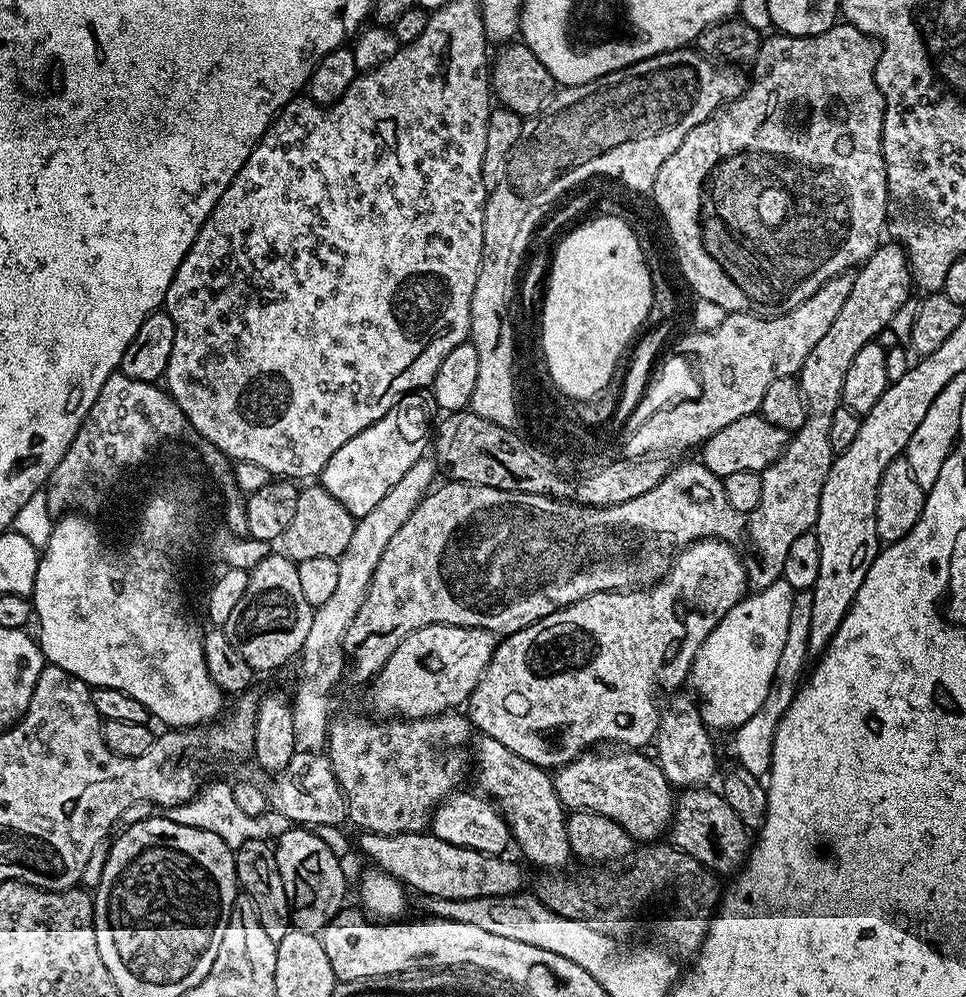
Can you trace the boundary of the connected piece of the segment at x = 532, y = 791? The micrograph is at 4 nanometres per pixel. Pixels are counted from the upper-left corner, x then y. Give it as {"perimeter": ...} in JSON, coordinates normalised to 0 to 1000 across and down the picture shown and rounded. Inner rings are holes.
{"perimeter":[[[500,736],[492,739],[491,749],[487,754],[487,762],[491,767],[491,774],[493,770],[494,787],[492,786],[492,789],[504,798],[522,817],[529,842],[532,844],[533,850],[534,847],[538,850],[539,857],[549,866],[563,871],[559,873],[584,873],[588,866],[593,866],[594,860],[590,841],[586,837],[588,818],[584,805],[580,803],[576,795],[572,779],[564,771],[558,770],[556,766],[545,764],[545,760],[536,760],[536,756],[532,756],[532,752],[520,748],[520,744],[516,744],[516,740],[507,740]]]}

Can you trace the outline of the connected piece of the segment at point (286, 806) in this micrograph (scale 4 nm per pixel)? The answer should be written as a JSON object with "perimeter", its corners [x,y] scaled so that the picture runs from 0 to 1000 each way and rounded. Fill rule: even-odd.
{"perimeter":[[[308,752],[304,760],[296,768],[296,772],[285,775],[281,779],[282,787],[276,787],[276,805],[281,813],[286,813],[288,817],[295,818],[298,824],[306,828],[327,828],[323,826],[332,826],[340,830],[343,826],[357,825],[360,822],[360,804],[356,800],[356,794],[350,788],[350,780],[346,780],[344,766],[340,763],[339,757],[331,754],[317,754]]]}

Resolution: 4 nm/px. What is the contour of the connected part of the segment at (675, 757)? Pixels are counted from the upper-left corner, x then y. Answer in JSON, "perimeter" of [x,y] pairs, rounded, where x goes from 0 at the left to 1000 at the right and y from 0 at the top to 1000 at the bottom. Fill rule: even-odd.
{"perimeter":[[[700,696],[695,699],[696,702],[683,715],[683,727],[679,733],[677,743],[678,761],[681,763],[683,771],[689,776],[693,786],[697,791],[707,792],[709,790],[724,790],[734,785],[733,781],[741,774],[741,750],[737,747],[738,735],[732,726],[725,719],[725,708],[719,701],[715,702],[712,698]]]}

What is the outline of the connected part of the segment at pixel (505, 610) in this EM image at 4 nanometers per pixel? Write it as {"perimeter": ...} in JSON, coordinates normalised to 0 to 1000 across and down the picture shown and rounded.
{"perimeter":[[[927,243],[912,244],[905,255],[889,266],[882,279],[880,295],[876,303],[872,303],[872,311],[867,311],[867,319],[863,319],[859,331],[847,339],[847,347],[843,347],[843,351],[834,355],[834,363],[830,363],[826,380],[836,414],[825,433],[819,434],[811,455],[787,473],[789,504],[785,504],[781,512],[759,514],[756,504],[752,504],[748,480],[727,463],[700,465],[681,487],[669,495],[629,509],[605,509],[567,496],[525,493],[472,481],[461,483],[457,489],[451,487],[444,492],[424,520],[416,524],[412,536],[404,540],[400,552],[395,552],[379,600],[356,637],[357,651],[369,650],[377,661],[378,672],[388,676],[395,672],[400,660],[412,652],[412,644],[437,628],[461,626],[498,630],[514,636],[535,634],[611,596],[678,587],[686,579],[694,560],[722,542],[751,542],[768,556],[773,585],[783,592],[797,588],[811,579],[818,548],[830,540],[830,536],[844,531],[851,487],[855,487],[863,460],[859,426],[863,423],[863,411],[872,407],[876,371],[880,371],[884,355],[888,355],[892,347],[904,344],[910,338],[907,336],[931,315],[932,308],[940,301],[940,292],[945,289],[942,258]]]}

